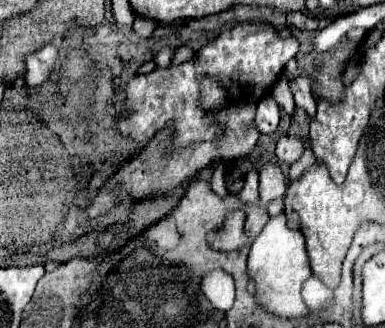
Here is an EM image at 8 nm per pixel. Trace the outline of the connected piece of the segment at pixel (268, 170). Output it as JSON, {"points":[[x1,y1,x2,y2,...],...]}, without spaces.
{"points":[[267,162,259,170,259,198,261,198,261,202,269,204,271,200,283,196,285,190,287,190,287,184,285,184,281,166,275,162]]}

